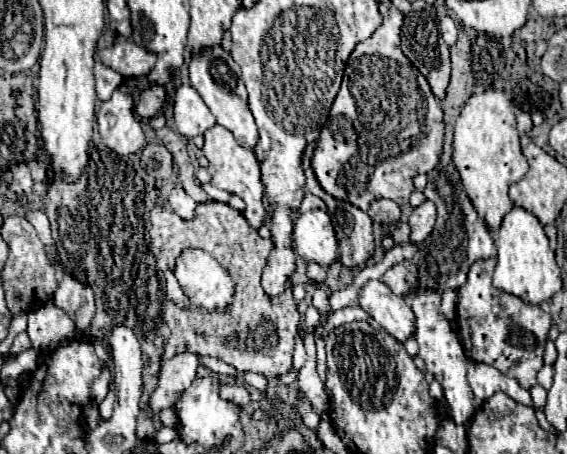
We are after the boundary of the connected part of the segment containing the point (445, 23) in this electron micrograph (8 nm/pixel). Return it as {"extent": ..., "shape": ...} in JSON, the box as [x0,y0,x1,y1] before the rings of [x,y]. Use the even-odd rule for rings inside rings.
{"extent":[439,16,459,46],"shape":[[[443,16],[443,18],[439,20],[439,32],[441,32],[443,40],[445,40],[449,46],[453,46],[453,44],[455,44],[455,40],[457,40],[459,28],[457,28],[457,24],[453,22],[453,18],[451,18],[451,16]]]}

